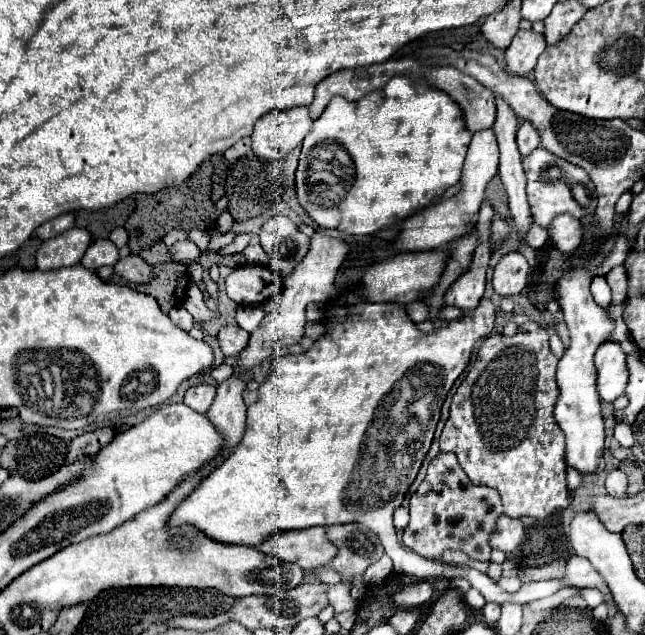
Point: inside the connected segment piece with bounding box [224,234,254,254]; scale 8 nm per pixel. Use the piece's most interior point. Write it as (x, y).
(241, 241)

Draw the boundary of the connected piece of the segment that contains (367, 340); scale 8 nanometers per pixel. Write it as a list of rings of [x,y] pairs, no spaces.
[[[360,294],[342,296],[332,302],[328,310],[336,312],[324,322],[326,334],[322,334],[306,352],[282,356],[270,364],[270,374],[258,388],[256,404],[248,406],[246,434],[240,446],[176,508],[170,526],[190,522],[218,542],[252,546],[282,530],[362,522],[380,536],[396,572],[418,580],[436,576],[464,578],[486,598],[486,602],[510,602],[514,596],[500,590],[486,574],[474,568],[440,564],[440,560],[422,558],[400,546],[392,524],[392,512],[402,504],[404,494],[414,482],[432,444],[446,394],[470,364],[474,346],[494,330],[498,312],[496,302],[482,298],[476,308],[462,310],[460,320],[450,320],[446,326],[432,332],[418,330],[404,304],[376,304]]]

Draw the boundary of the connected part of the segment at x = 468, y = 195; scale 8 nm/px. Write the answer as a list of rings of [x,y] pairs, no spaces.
[[[480,130],[474,132],[472,142],[468,146],[468,154],[466,154],[466,162],[464,162],[464,170],[462,170],[462,180],[460,180],[460,192],[448,200],[442,200],[436,206],[428,206],[420,212],[416,212],[414,216],[406,218],[400,238],[396,242],[396,248],[406,250],[406,252],[414,252],[414,250],[432,250],[432,248],[444,248],[448,246],[452,240],[470,234],[476,226],[478,220],[478,210],[480,204],[484,200],[484,190],[486,184],[496,176],[498,172],[498,144],[496,144],[496,136],[492,130]]]

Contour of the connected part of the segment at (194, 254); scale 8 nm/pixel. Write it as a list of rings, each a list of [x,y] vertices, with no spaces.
[[[182,240],[182,242],[176,242],[172,248],[170,248],[170,256],[176,260],[176,262],[190,262],[190,260],[196,260],[200,256],[200,250],[194,242],[190,240]]]

